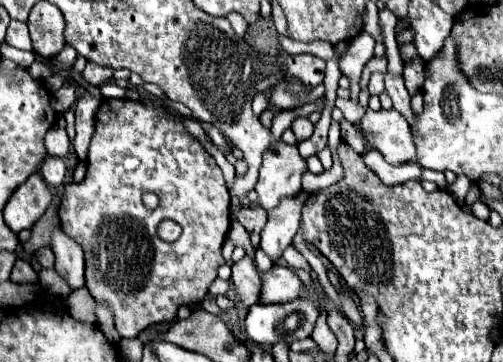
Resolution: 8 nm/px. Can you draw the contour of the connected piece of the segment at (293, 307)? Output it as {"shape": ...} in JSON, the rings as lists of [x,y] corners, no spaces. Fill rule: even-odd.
{"shape":[[[300,298],[286,304],[254,304],[250,306],[244,324],[246,324],[246,334],[250,340],[254,340],[260,346],[272,346],[280,340],[292,344],[294,340],[308,338],[314,330],[316,318],[318,318],[316,302],[310,298]]]}

